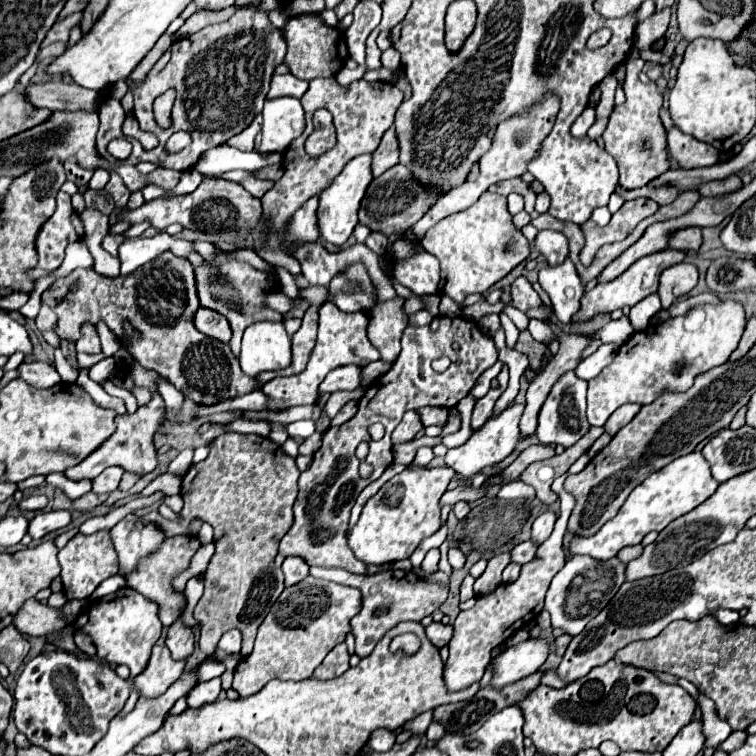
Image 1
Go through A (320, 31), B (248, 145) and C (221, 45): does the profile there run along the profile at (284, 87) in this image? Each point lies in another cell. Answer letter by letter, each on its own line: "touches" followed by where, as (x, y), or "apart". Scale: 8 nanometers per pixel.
A: touches (298, 77)
B: apart
C: touches (269, 86)

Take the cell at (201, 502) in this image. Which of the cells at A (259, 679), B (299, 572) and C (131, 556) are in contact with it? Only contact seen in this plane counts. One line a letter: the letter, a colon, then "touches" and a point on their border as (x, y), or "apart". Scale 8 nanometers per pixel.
A: touches (262, 621)
B: touches (284, 577)
C: touches (157, 525)

